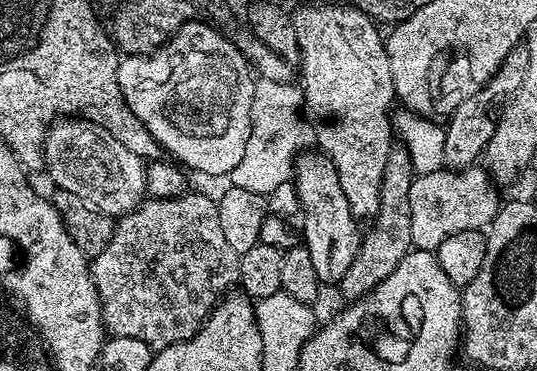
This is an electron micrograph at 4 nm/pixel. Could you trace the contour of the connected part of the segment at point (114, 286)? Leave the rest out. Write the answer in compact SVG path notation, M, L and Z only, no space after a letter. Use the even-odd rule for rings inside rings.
M186 192L174 198L146 197L141 205L136 206L129 214L120 215L113 227L111 244L107 244L107 248L103 248L103 252L92 255L91 273L101 301L101 322L105 325L106 331L112 336L135 336L135 340L143 340L143 344L147 344L156 352L168 346L191 340L197 335L199 328L205 323L205 319L209 317L214 306L238 285L241 277L241 260L235 252L235 248L231 248L231 244L227 244L227 239L223 237L216 201L212 197L209 199L205 194Z

